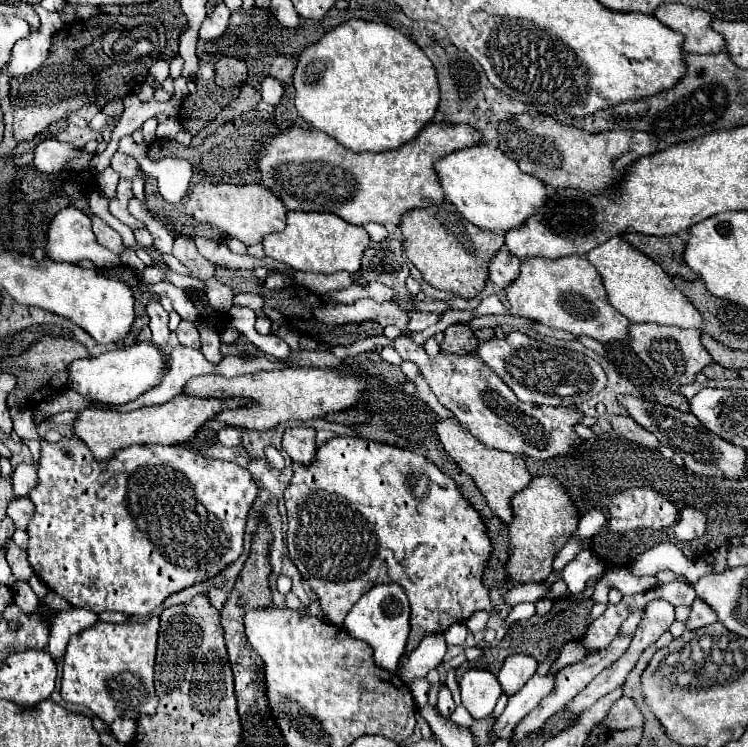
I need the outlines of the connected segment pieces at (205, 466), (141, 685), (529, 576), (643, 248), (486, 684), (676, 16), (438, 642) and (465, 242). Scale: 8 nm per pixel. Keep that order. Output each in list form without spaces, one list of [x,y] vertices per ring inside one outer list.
[[[63,437],[59,443],[49,443],[41,441],[41,459],[39,459],[39,479],[41,483],[31,491],[29,499],[35,505],[33,519],[29,521],[27,535],[29,535],[29,545],[27,545],[27,557],[29,563],[35,571],[35,575],[55,593],[65,597],[75,607],[91,609],[93,613],[103,613],[103,611],[121,611],[131,617],[145,617],[153,609],[157,609],[169,595],[183,591],[195,583],[207,581],[215,575],[219,575],[225,567],[235,563],[239,555],[243,553],[243,537],[245,537],[245,523],[249,509],[253,501],[257,499],[257,485],[251,477],[251,473],[231,461],[223,459],[211,459],[203,457],[199,453],[193,453],[181,445],[133,445],[117,451],[117,455],[109,461],[97,461],[89,457],[89,447],[81,445],[79,437]]]
[[[153,615],[143,623],[103,623],[77,633],[71,637],[65,659],[63,659],[63,677],[61,677],[61,697],[67,703],[89,707],[101,721],[111,725],[115,719],[137,719],[139,715],[153,715],[155,695],[153,695],[153,661],[157,649],[157,631],[159,617]]]
[[[533,477],[525,491],[513,497],[515,519],[511,523],[511,557],[507,561],[507,573],[513,583],[545,581],[553,571],[553,559],[561,547],[569,541],[579,525],[579,511],[569,493],[551,477]]]
[[[627,233],[625,241],[637,247],[641,253],[651,257],[655,263],[659,263],[671,277],[683,277],[689,281],[699,279],[699,275],[687,267],[683,253],[685,253],[685,241],[677,235],[669,237],[649,237],[641,233]]]
[[[471,669],[461,679],[461,701],[473,719],[489,717],[499,695],[501,685],[497,683],[497,677],[489,671]]]
[[[663,5],[653,15],[667,27],[685,35],[683,47],[687,53],[713,55],[725,51],[725,39],[711,27],[715,17],[709,11],[687,5]]]
[[[429,635],[429,639],[421,641],[417,651],[403,655],[399,661],[397,675],[407,683],[415,677],[425,677],[431,669],[437,669],[443,663],[443,655],[447,651],[447,643],[443,635]]]
[[[439,203],[435,207],[413,209],[405,213],[401,219],[401,231],[405,239],[405,253],[409,261],[423,273],[423,279],[433,289],[449,291],[463,299],[473,299],[485,289],[489,263],[505,245],[503,235],[469,223],[451,203]]]

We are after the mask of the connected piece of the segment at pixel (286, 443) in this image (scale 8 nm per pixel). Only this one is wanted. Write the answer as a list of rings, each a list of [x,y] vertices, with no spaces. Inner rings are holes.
[[[293,427],[283,435],[283,449],[299,465],[309,465],[315,459],[315,429]]]

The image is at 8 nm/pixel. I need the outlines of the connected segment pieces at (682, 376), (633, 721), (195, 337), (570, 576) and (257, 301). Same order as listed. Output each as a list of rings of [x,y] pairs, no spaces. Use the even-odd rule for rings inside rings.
[[[631,325],[629,337],[631,337],[631,349],[641,357],[641,361],[649,367],[649,371],[661,379],[667,385],[687,385],[695,381],[695,375],[707,367],[713,359],[705,351],[699,339],[701,331],[691,329],[677,329],[677,327],[665,327],[665,325]]]
[[[621,697],[619,701],[613,703],[611,715],[607,715],[603,723],[611,731],[623,731],[623,729],[631,729],[631,727],[643,727],[645,717],[637,709],[637,705],[631,697]]]
[[[181,321],[179,327],[175,329],[175,335],[177,335],[181,345],[199,349],[199,333],[197,333],[197,329],[195,329],[195,325],[191,321]]]
[[[585,549],[569,565],[563,567],[561,579],[567,583],[571,595],[579,595],[587,589],[587,581],[591,577],[597,577],[603,569],[605,563],[591,549]]]
[[[237,293],[233,297],[233,305],[235,307],[249,307],[253,311],[259,311],[263,307],[263,297],[255,295],[255,293]]]

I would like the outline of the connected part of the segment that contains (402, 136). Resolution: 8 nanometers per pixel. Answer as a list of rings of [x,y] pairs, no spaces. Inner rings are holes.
[[[351,19],[335,27],[315,45],[307,47],[295,67],[293,87],[299,115],[311,127],[327,133],[355,153],[381,153],[413,141],[433,119],[441,101],[435,67],[429,57],[415,45],[415,41],[385,23],[363,19]]]

